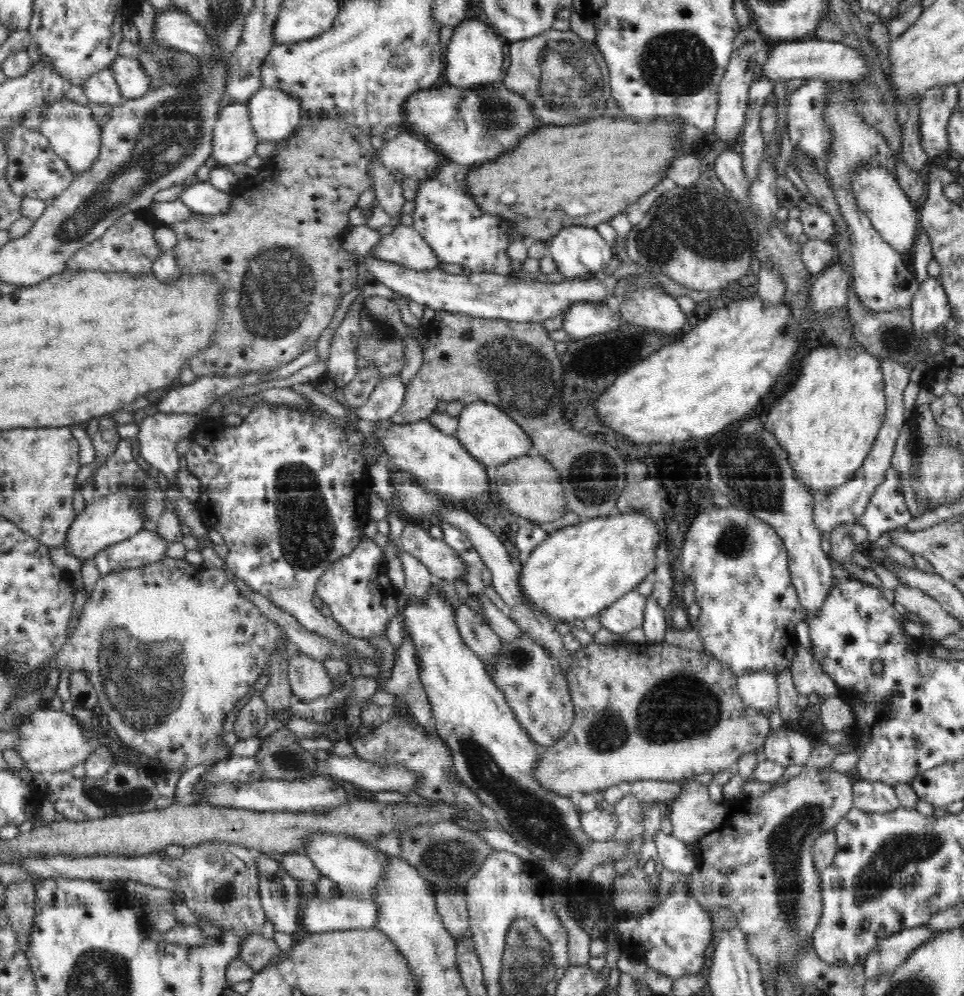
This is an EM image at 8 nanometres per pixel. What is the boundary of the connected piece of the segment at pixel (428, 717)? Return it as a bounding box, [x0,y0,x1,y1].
[378,636,437,734]

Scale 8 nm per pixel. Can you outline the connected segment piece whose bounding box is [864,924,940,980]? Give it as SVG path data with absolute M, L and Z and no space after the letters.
M920 925L898 932L898 935L888 936L866 958L865 978L872 980L874 976L884 976L898 966L902 966L912 950L920 948L926 941L934 940L940 931L932 930L929 926Z

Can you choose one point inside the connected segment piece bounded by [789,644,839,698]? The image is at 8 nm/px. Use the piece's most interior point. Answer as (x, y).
(808, 675)

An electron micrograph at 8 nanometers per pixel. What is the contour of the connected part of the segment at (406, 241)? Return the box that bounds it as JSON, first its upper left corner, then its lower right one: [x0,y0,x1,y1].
[371,224,441,271]

